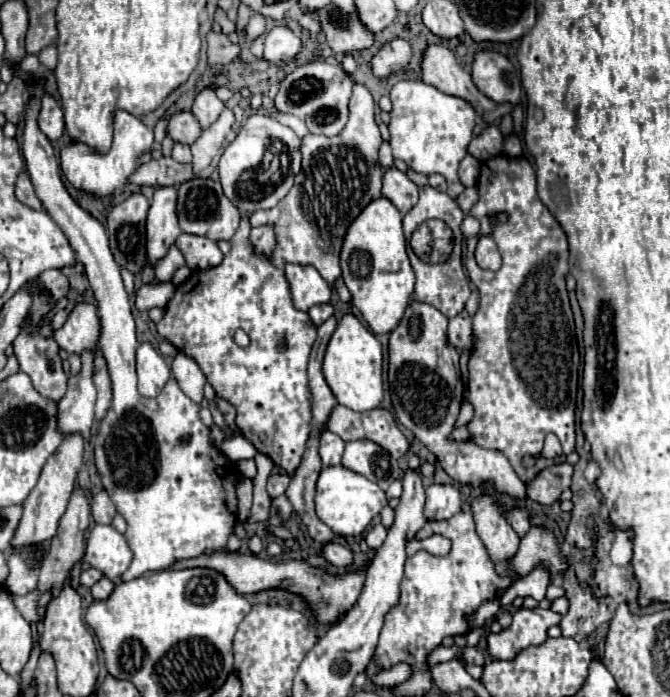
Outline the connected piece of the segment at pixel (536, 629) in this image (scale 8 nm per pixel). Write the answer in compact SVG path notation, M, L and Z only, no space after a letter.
M519 608L513 614L511 628L503 630L501 634L487 634L487 650L493 658L511 660L521 648L527 648L529 644L543 644L547 640L547 628L559 624L559 620L561 616L549 608Z

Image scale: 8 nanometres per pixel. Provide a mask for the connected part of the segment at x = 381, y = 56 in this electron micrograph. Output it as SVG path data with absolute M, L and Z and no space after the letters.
M393 40L385 44L373 58L373 74L379 78L387 78L389 74L403 70L411 60L411 46L405 40Z

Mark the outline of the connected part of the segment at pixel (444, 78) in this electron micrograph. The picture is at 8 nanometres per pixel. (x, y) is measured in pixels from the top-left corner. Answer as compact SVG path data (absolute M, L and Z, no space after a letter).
M429 44L423 52L423 60L421 60L421 80L425 84L431 84L435 88L439 88L441 92L445 94L453 94L453 96L461 96L465 100L469 100L473 104L473 108L477 108L477 112L481 114L481 118L487 122L487 124L493 124L493 122L499 122L503 114L512 113L514 106L511 103L499 103L489 100L485 94L481 94L477 90L477 86L473 84L471 76L457 64L455 60L455 54L451 52L449 46L445 44Z

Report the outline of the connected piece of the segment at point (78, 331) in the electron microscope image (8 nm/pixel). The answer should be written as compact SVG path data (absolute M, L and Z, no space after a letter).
M77 304L69 314L63 328L55 330L59 348L69 354L81 354L85 348L93 348L99 338L99 320L93 304Z

